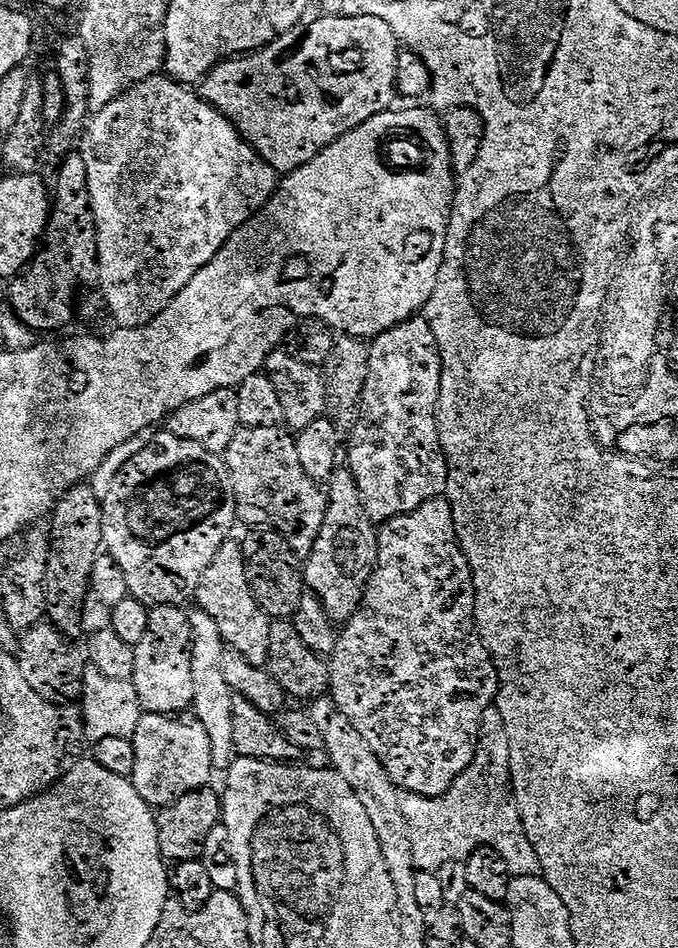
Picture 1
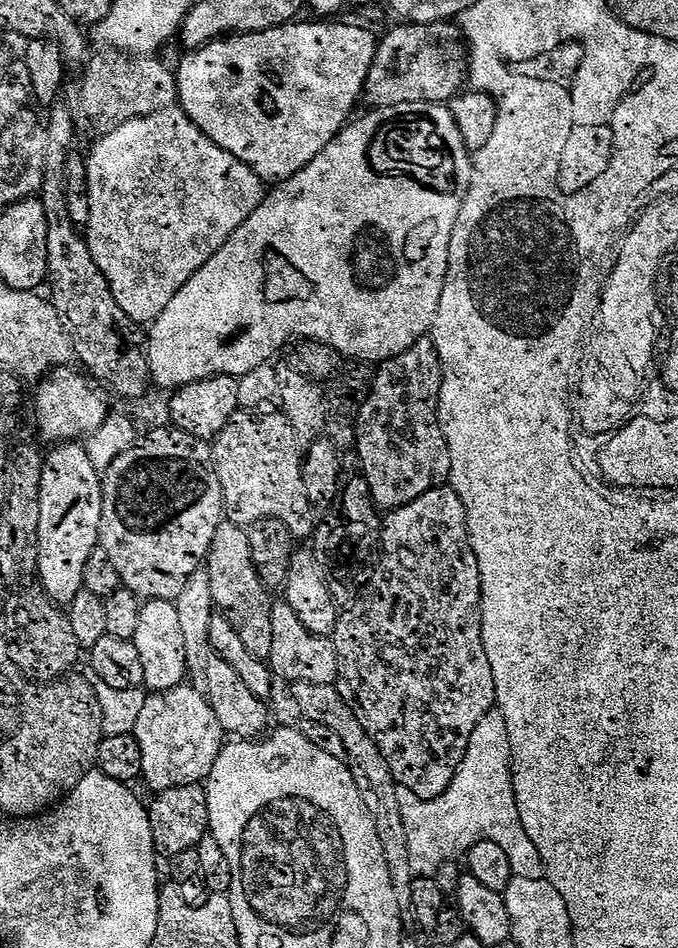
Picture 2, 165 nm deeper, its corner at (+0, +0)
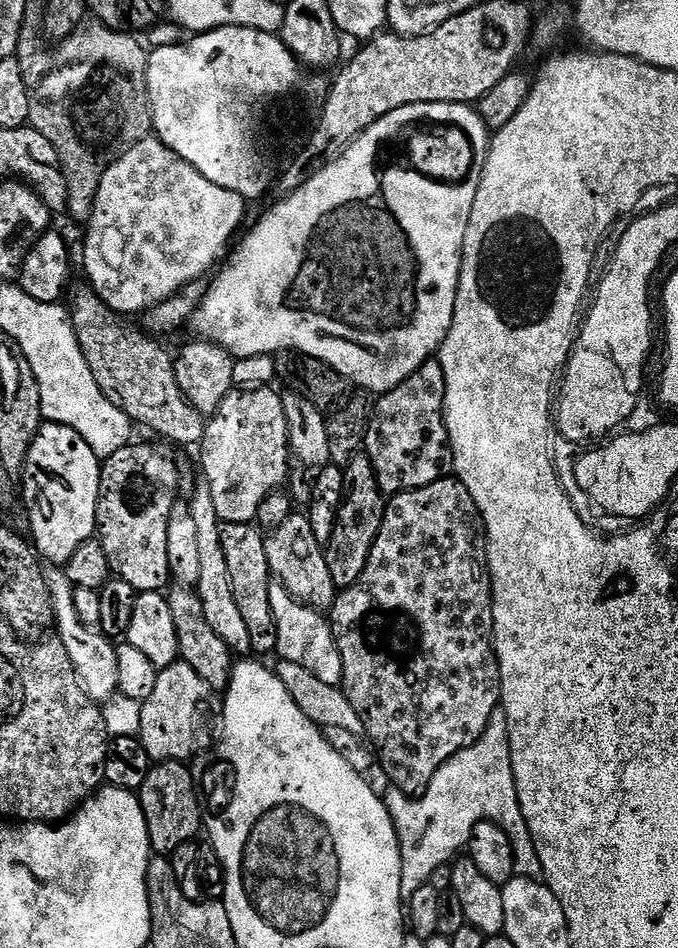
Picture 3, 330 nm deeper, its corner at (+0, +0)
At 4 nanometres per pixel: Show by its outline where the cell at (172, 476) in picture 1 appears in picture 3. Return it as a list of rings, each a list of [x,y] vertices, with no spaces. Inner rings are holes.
[[[138,444],[118,450],[118,454],[103,461],[96,507],[96,530],[102,550],[106,550],[106,558],[110,562],[113,573],[119,579],[130,582],[130,586],[134,586],[137,594],[159,592],[167,589],[170,584],[166,530],[168,518],[174,507],[172,482],[176,476],[171,464],[162,453],[151,452],[146,445]]]

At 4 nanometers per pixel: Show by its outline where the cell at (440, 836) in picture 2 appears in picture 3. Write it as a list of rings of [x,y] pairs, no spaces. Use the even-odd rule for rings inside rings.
[[[503,707],[494,710],[486,730],[473,744],[454,754],[454,758],[440,767],[423,796],[413,798],[394,787],[387,791],[382,799],[396,827],[402,858],[401,901],[414,898],[416,891],[429,884],[432,875],[443,864],[451,865],[457,859],[456,851],[467,845],[474,826],[483,820],[492,820],[506,830],[514,846],[519,875],[527,876],[529,880],[543,877],[542,858],[538,858],[534,838],[530,838],[530,826],[526,826],[526,818],[522,818],[522,806],[518,802],[510,754],[510,730]]]

